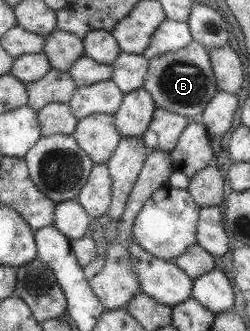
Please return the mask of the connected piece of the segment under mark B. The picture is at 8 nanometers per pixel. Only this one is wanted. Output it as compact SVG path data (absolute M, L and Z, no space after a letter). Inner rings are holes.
M190 41L184 48L149 58L147 60L147 71L141 87L151 96L156 107L186 118L201 114L205 104L217 91L209 54L196 41Z

